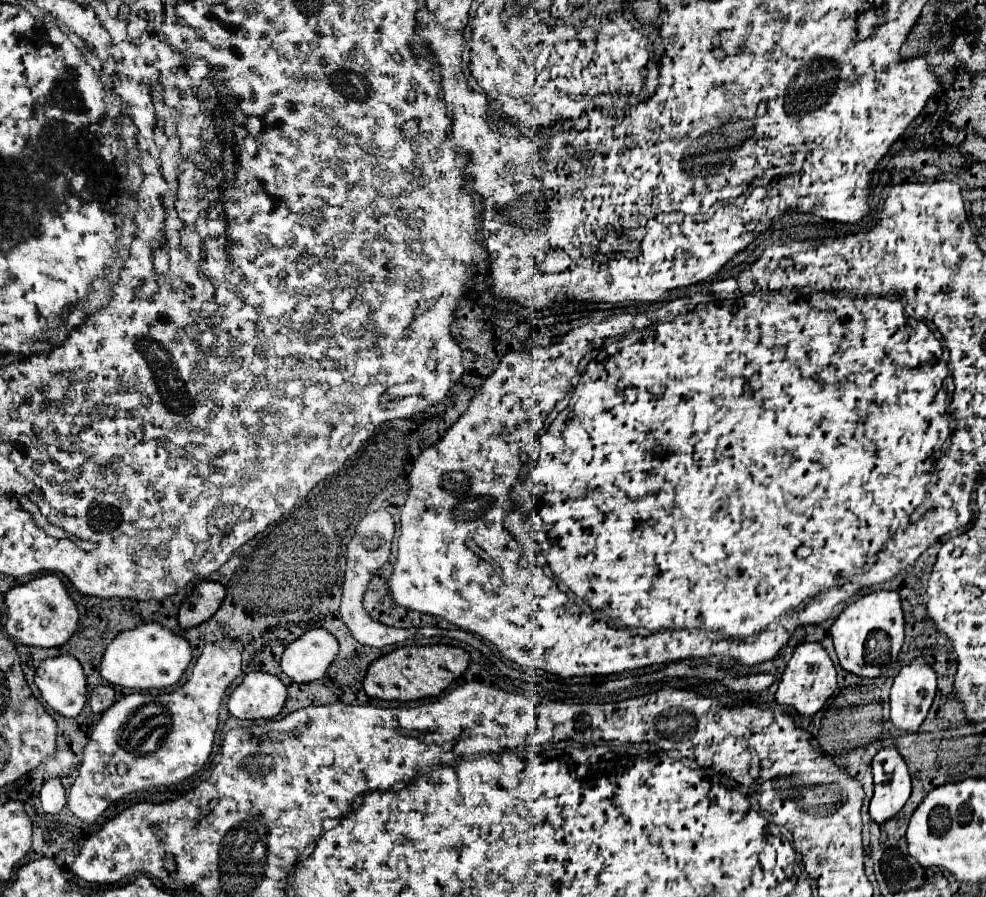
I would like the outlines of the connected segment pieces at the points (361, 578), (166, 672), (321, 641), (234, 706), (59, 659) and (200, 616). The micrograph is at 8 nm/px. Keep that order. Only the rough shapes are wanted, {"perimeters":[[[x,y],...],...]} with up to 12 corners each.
{"perimeters":[[[386,508],[360,520],[346,548],[340,616],[360,644],[410,640],[362,608],[370,578],[388,562]],[[152,622],[118,634],[100,674],[162,690],[182,678],[190,644]],[[308,630],[282,654],[298,684],[324,678],[338,654],[326,630]],[[250,672],[230,694],[236,718],[280,714],[286,686],[278,676]],[[70,654],[46,658],[34,676],[44,702],[74,718],[86,676]],[[204,580],[178,612],[182,630],[214,616],[224,600],[220,582]]]}

